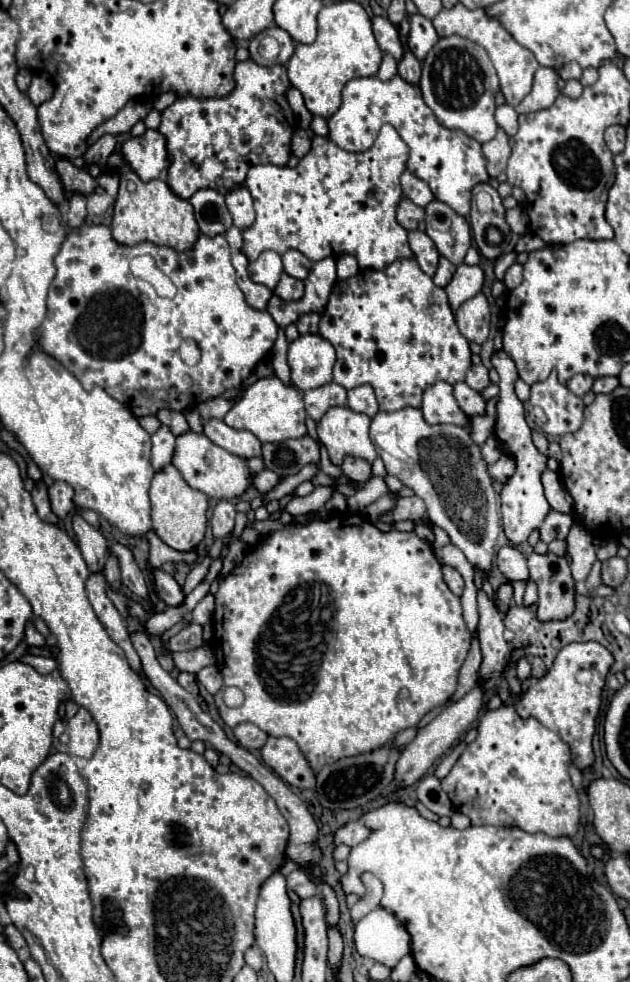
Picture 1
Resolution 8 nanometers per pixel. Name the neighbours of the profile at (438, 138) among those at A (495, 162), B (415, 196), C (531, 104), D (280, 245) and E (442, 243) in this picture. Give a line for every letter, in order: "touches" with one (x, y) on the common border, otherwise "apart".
A: touches (485, 160)
B: touches (424, 181)
C: apart
D: touches (374, 142)
E: touches (451, 207)

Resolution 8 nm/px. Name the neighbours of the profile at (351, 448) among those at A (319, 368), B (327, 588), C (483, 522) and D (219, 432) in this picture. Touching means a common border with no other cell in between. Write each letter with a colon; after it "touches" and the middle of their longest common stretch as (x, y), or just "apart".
A: apart
B: apart
C: touches (369, 425)
D: apart

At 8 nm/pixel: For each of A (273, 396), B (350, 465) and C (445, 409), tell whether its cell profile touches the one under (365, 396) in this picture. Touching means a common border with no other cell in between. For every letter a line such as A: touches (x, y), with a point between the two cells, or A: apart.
A: apart
B: apart
C: apart

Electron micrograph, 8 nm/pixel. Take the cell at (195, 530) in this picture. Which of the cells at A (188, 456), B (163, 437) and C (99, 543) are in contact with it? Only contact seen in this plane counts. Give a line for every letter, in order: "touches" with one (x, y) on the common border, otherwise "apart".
A: touches (188, 483)
B: touches (162, 466)
C: apart

